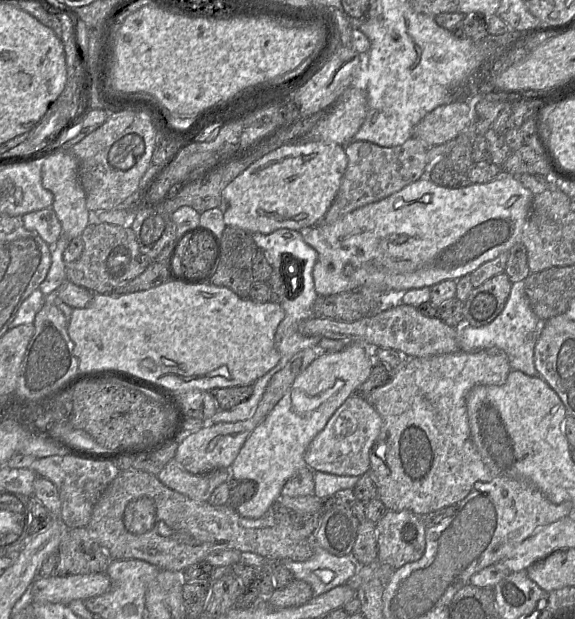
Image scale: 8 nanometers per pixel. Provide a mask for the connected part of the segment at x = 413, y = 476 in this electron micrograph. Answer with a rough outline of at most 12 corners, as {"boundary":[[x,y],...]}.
{"boundary":[[497,350],[406,358],[367,399],[388,510],[424,515],[495,477],[466,395]]}

